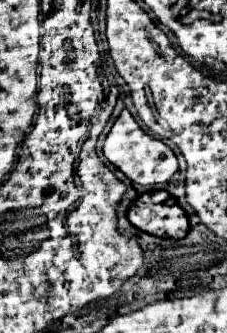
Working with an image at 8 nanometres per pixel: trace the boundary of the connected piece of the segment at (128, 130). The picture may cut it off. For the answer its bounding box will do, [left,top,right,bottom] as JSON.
[103,109,177,187]

